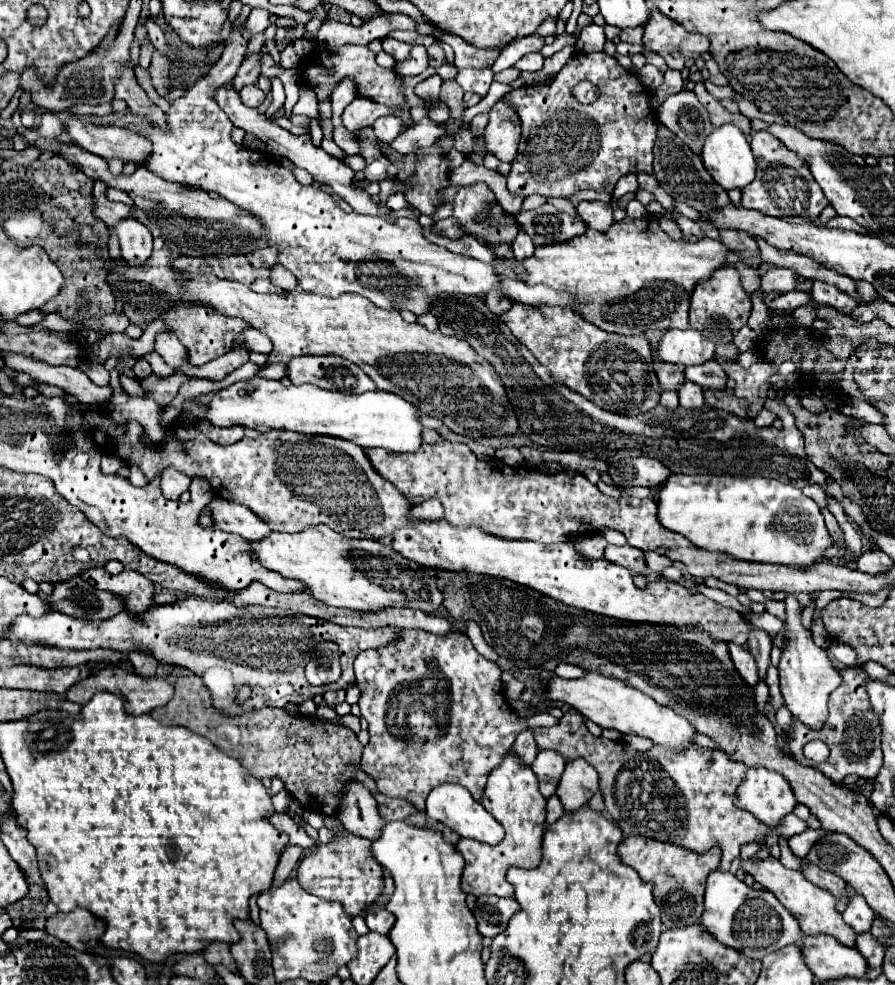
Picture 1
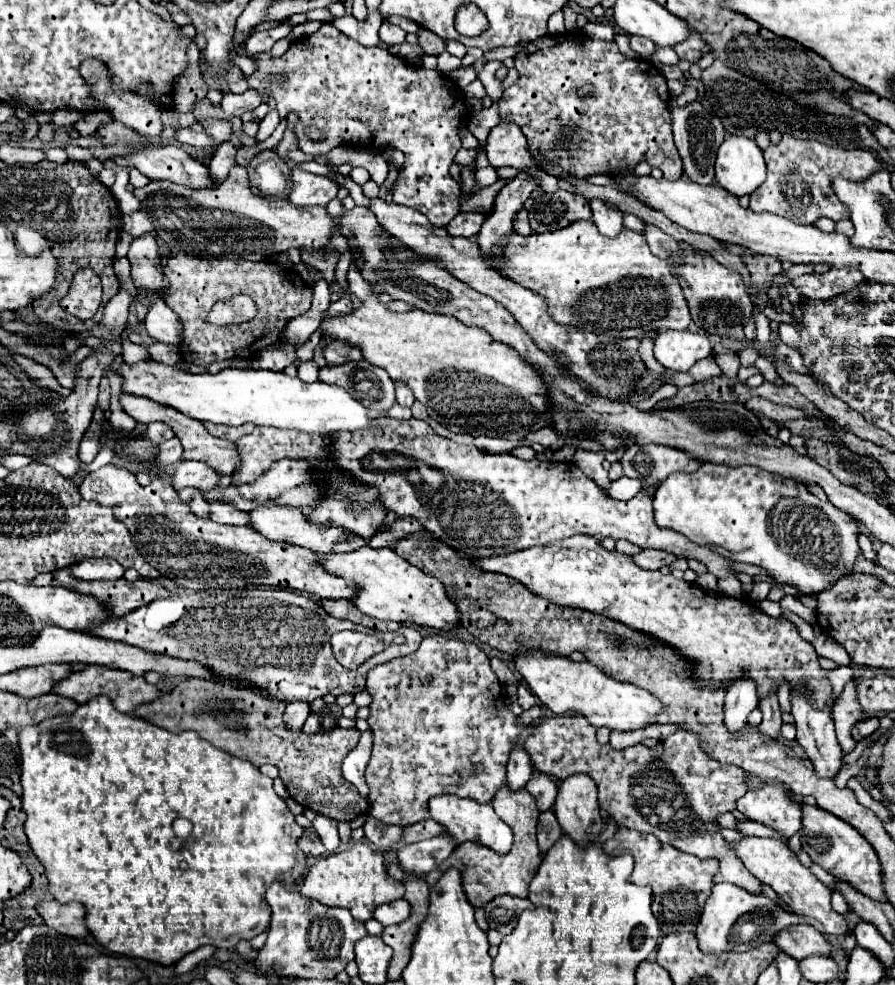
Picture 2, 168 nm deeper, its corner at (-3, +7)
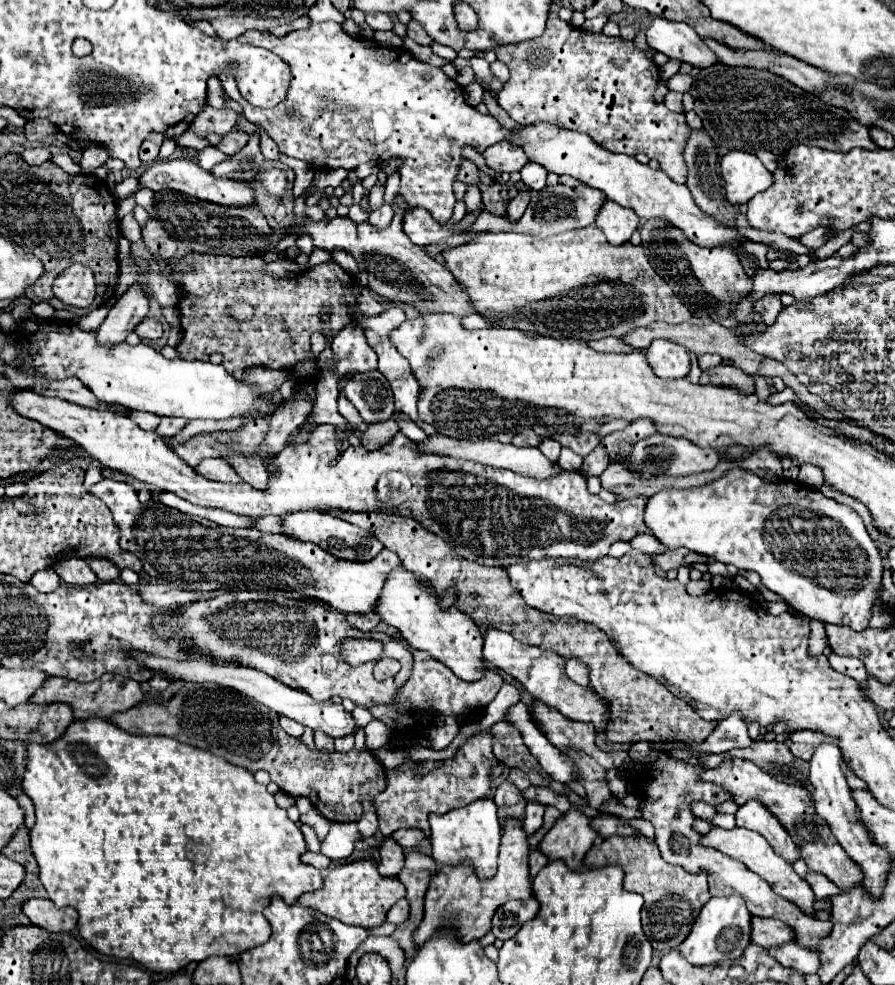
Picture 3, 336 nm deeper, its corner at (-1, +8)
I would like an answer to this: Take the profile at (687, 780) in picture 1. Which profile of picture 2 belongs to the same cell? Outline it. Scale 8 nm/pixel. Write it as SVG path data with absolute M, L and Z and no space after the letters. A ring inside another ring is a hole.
M563 715L563 717L551 717L545 719L539 727L535 727L531 731L531 735L525 739L523 743L525 751L531 755L531 761L535 765L537 771L547 773L547 775L555 775L559 779L567 779L569 775L575 773L587 773L595 785L597 785L597 793L599 793L599 805L601 809L609 811L611 817L627 829L635 829L641 833L651 833L655 835L661 843L667 843L683 853L695 855L699 859L717 859L719 861L719 871L715 875L715 883L735 883L751 893L761 893L763 891L763 883L753 877L747 867L739 861L739 857L733 853L733 849L727 847L727 841L721 837L719 833L719 823L715 821L717 815L733 811L735 809L735 801L739 797L743 797L743 793L747 791L745 787L745 773L743 769L735 767L735 765L727 765L727 763L719 763L713 757L709 757L701 745L699 745L699 737L695 733L685 733L685 731L677 731L673 735L669 735L665 741L661 741L655 749L649 749L645 745L635 745L623 751L613 751L609 745L601 745L595 739L595 727L591 727L583 715Z

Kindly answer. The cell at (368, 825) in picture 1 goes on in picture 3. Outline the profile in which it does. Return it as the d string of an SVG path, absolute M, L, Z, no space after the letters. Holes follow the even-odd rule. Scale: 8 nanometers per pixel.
M383 838L379 842L379 854L381 854L381 864L379 872L383 876L397 876L397 872L403 868L403 848L393 840L393 838Z

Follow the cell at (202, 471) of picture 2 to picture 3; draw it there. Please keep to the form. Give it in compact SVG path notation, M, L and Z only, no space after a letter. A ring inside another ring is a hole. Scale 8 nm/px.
M221 458L201 460L201 464L195 466L195 472L199 476L203 476L207 480L215 480L215 482L241 482L237 472L233 472L233 468L229 468L229 464L225 464L225 460L221 460Z

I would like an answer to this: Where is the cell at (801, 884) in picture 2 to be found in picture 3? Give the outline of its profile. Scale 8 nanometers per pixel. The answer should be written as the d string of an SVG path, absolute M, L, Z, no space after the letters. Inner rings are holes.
M715 826L715 828L711 828L711 830L703 836L701 844L709 846L709 848L715 848L715 850L719 850L719 852L723 852L723 854L735 858L735 860L741 860L751 872L755 872L755 874L759 874L763 880L767 880L767 884L771 886L771 890L773 890L775 894L779 894L781 898L785 898L785 900L797 904L805 914L815 916L817 910L815 910L815 894L813 894L811 884L809 884L807 880L803 880L801 876L797 876L797 872L793 870L793 866L791 866L787 860L783 860L783 856L779 856L779 854L773 850L773 846L771 846L759 832L745 830L745 828L731 828L731 830L725 830L725 828L717 828L717 826Z

